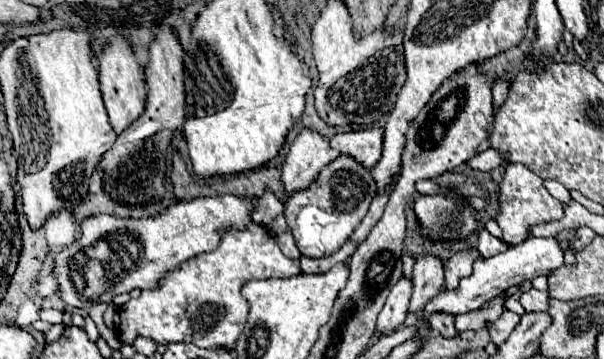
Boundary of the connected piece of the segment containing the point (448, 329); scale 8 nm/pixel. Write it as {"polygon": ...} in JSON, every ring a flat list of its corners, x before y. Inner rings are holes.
{"polygon":[[433,314,433,318,429,318,429,326,439,332,443,338,455,338,459,332,455,330,455,322,451,314]]}

